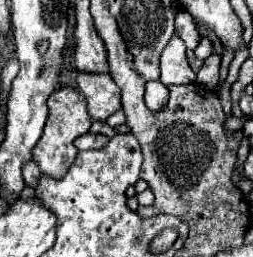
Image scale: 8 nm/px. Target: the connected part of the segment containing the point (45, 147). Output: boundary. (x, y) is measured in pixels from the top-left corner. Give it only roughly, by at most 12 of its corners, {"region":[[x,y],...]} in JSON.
{"region":[[57,88],[33,148],[41,174],[63,178],[91,128],[85,98]]}

